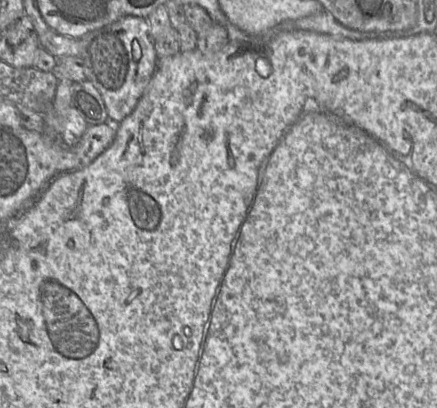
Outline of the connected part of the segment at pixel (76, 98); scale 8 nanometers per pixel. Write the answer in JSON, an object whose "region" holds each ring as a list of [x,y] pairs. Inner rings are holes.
{"region":[[[89,80],[72,84],[72,106],[89,126],[108,122],[108,113],[100,92]]]}

